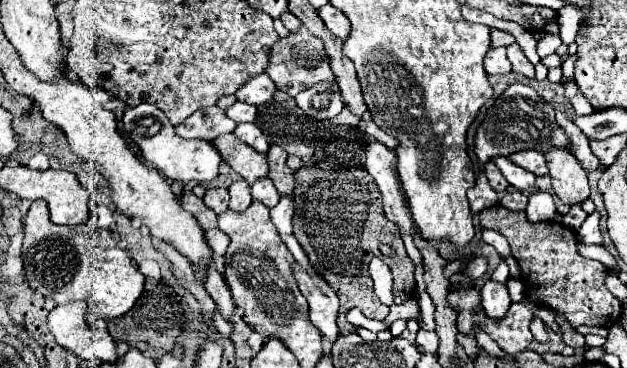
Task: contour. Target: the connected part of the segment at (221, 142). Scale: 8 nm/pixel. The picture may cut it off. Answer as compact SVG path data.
M234 133L218 137L218 141L214 141L214 147L222 155L222 159L244 181L248 181L248 185L252 185L254 181L258 181L258 179L268 175L266 155L262 155L256 149L250 149L246 143L238 141L238 137L234 137Z

